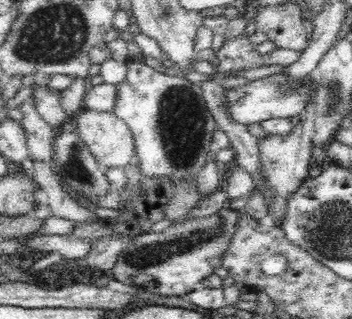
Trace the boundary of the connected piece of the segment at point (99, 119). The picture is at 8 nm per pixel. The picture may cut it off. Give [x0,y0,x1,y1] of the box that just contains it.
[76,108,135,169]

